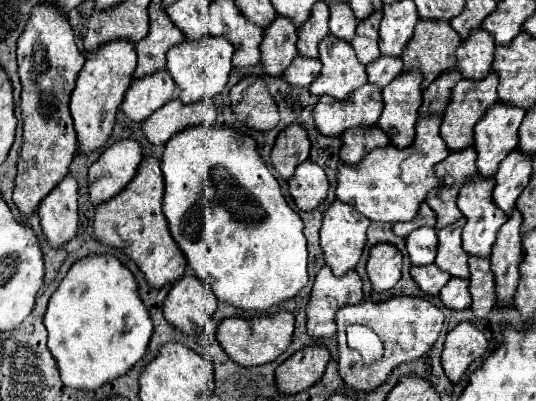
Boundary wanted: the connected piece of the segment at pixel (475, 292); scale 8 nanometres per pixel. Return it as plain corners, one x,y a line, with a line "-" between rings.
469,256
469,270
471,270
471,296
473,296
473,304
471,310
475,312
475,316
483,318
485,314
489,314
489,310
495,306
495,276
491,272
491,262
489,258
477,258
477,256

